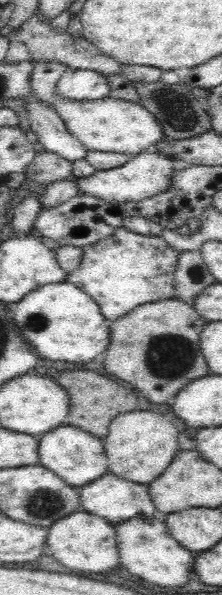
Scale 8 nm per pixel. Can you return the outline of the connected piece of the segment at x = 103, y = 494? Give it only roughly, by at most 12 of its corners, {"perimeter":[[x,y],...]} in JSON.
{"perimeter":[[109,471],[77,487],[81,509],[114,525],[156,513],[146,484]]}

